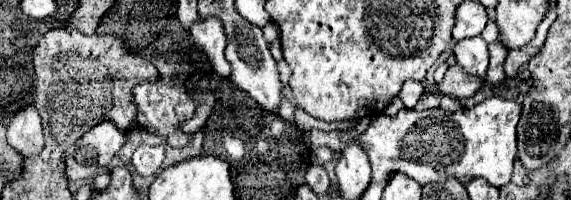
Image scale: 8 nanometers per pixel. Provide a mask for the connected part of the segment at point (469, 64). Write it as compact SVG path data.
M481 36L459 40L455 44L455 56L467 74L485 78L487 68L489 68L489 50Z

